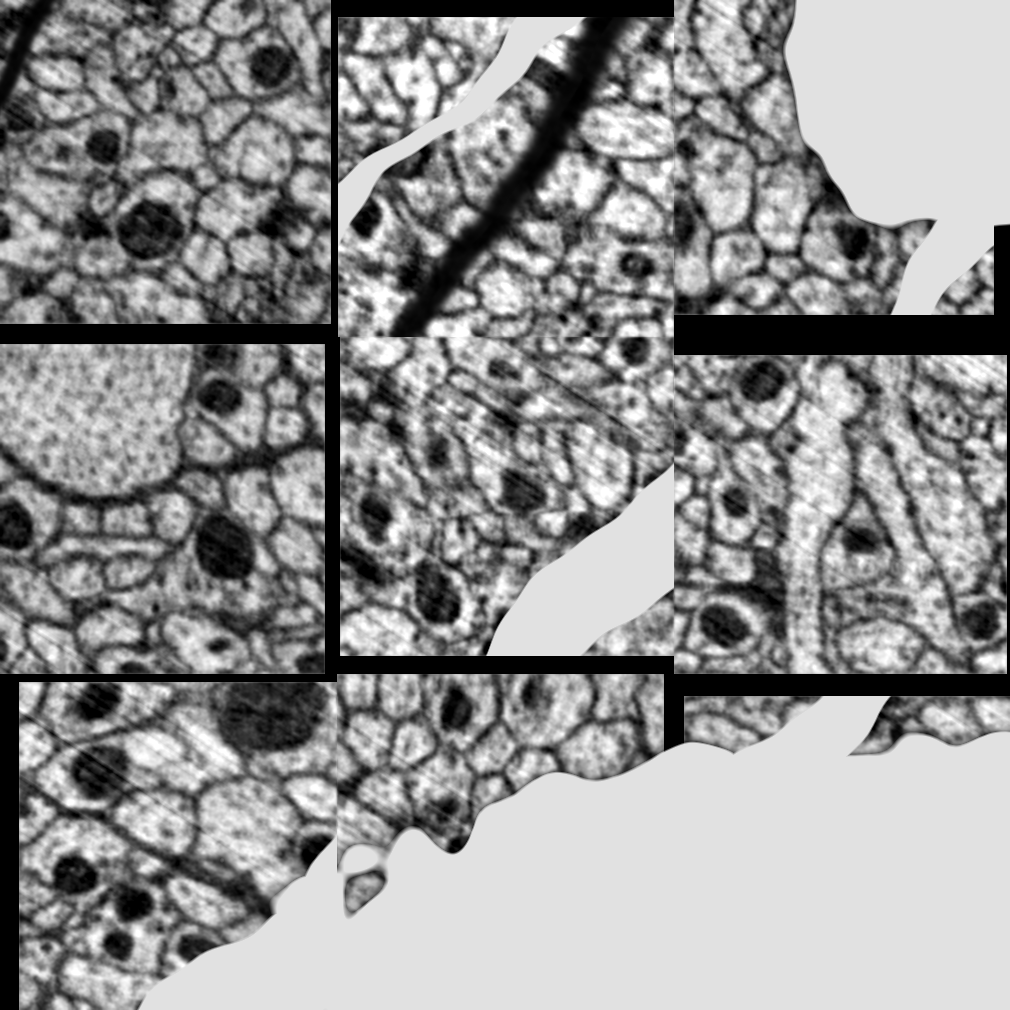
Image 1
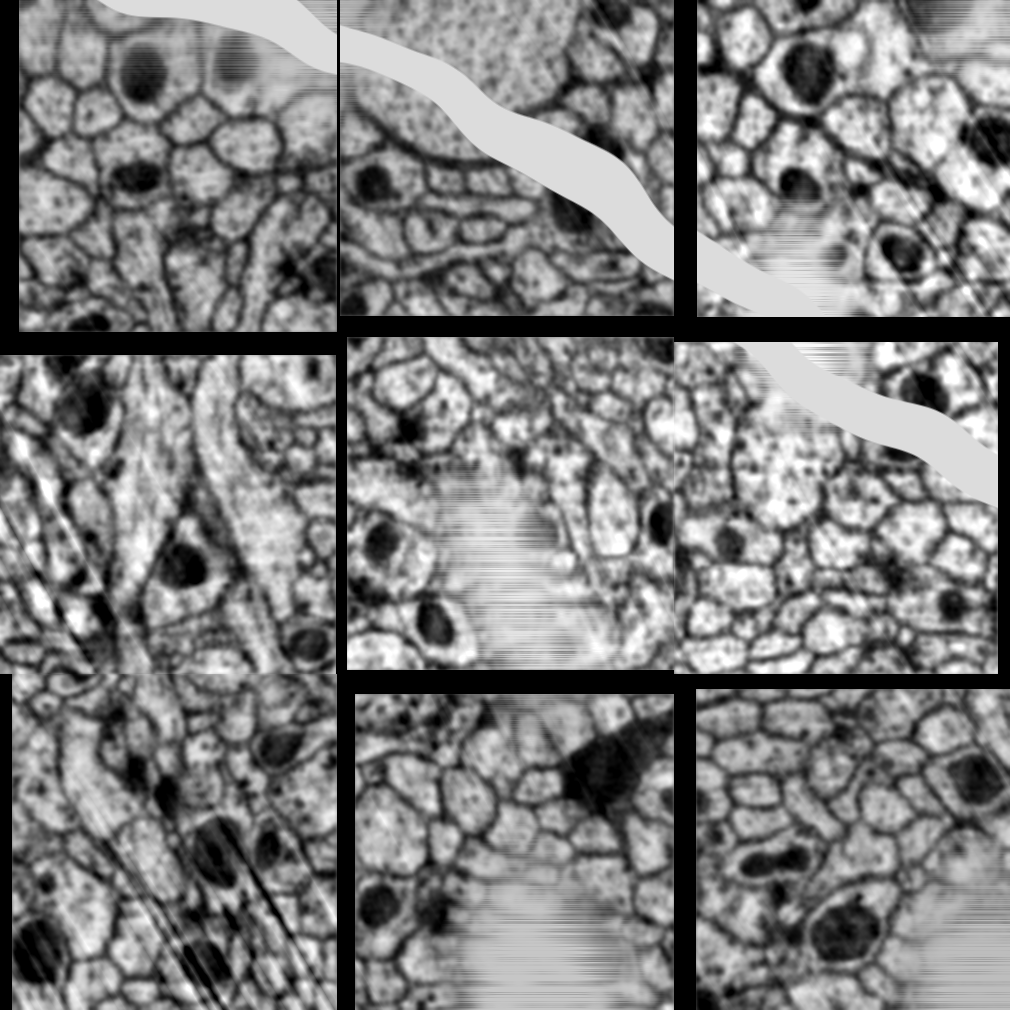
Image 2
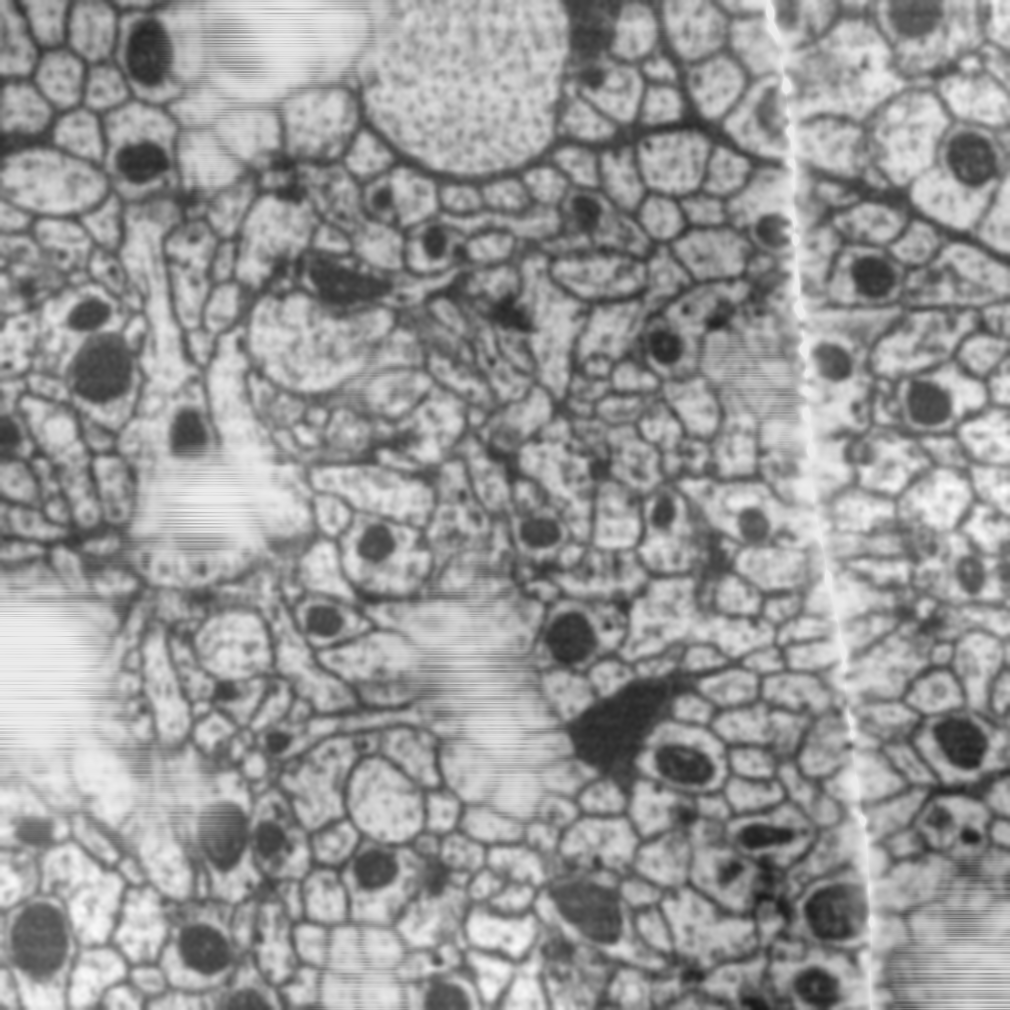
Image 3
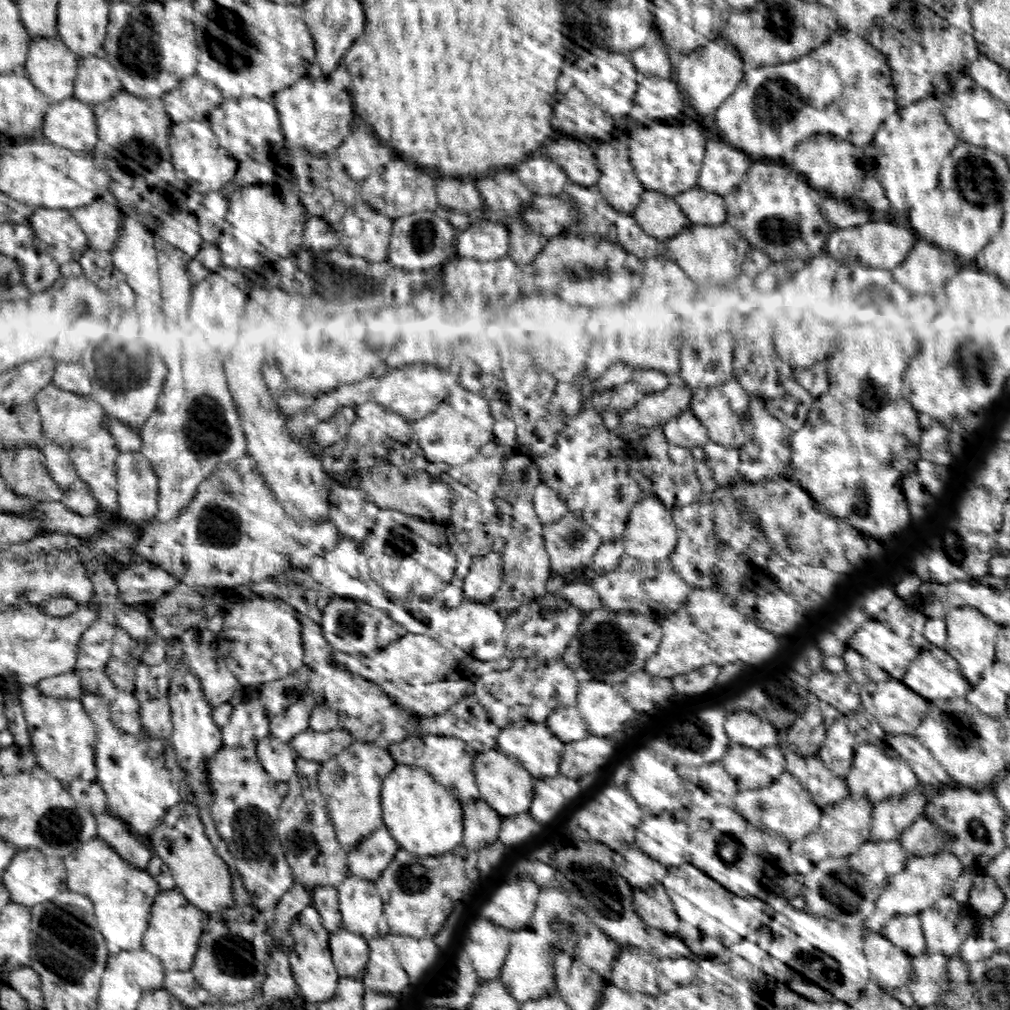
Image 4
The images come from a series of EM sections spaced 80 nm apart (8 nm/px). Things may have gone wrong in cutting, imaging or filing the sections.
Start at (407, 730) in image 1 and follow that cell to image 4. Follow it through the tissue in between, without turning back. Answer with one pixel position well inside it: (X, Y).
(96, 82)

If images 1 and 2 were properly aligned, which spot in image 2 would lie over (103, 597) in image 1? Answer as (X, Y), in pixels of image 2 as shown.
(459, 253)

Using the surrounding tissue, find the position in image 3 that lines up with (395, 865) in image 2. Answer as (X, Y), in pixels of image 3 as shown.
(389, 835)

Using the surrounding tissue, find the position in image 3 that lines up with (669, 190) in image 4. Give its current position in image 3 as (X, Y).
(679, 192)

